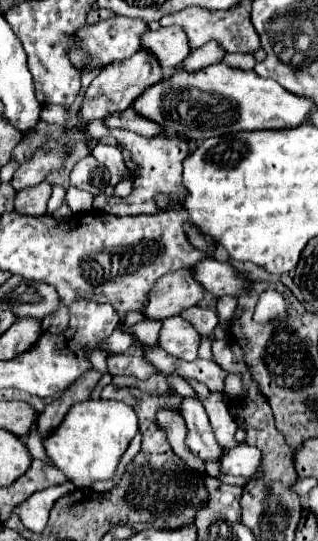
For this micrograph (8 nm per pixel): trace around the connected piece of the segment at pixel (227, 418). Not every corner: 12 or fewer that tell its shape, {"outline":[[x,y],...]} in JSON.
{"outline":[[211,393],[203,401],[217,443],[239,443],[227,397]]}

